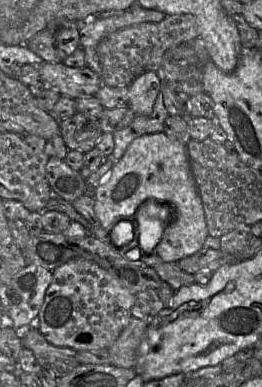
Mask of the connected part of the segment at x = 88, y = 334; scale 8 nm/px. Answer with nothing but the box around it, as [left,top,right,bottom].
[34,259,135,351]

